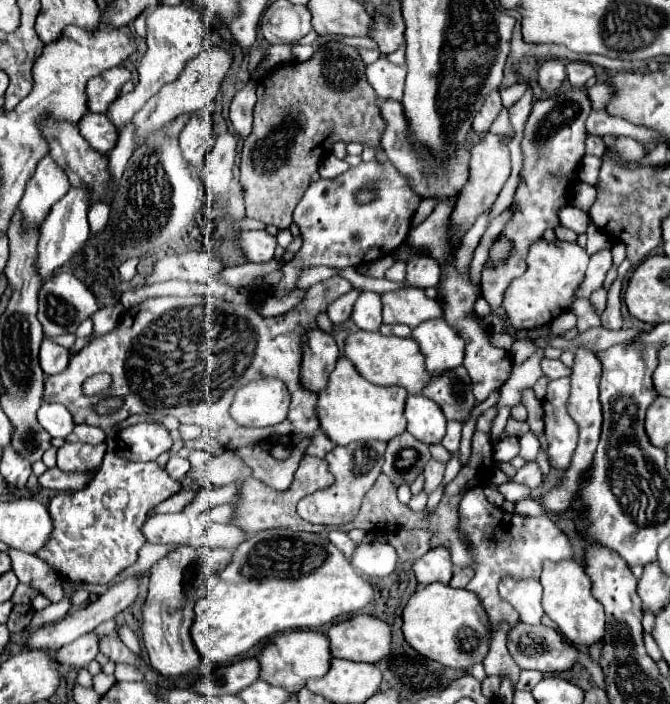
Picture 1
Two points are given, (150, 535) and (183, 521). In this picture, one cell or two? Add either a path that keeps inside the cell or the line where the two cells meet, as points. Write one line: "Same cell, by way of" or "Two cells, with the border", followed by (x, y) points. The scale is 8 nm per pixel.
Same cell, by way of (159, 525)

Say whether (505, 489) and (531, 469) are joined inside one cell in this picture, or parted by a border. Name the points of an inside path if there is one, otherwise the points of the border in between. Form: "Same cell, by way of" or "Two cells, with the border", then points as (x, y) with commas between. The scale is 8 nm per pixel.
Two cells, with the border (511, 480), (513, 482), (518, 482), (519, 484), (525, 484), (525, 486), (528, 486), (532, 490)

